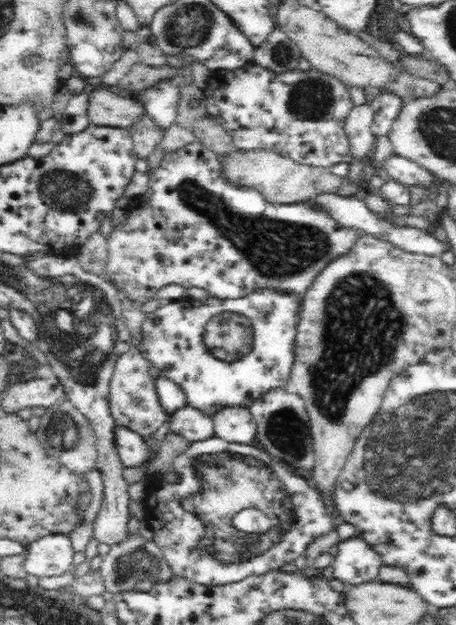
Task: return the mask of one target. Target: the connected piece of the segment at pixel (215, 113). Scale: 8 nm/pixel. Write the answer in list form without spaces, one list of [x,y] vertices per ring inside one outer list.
[[[252,62],[234,70],[214,70],[203,92],[207,116],[223,126],[239,151],[273,150],[291,156],[295,161],[321,168],[343,161],[350,163],[350,141],[344,131],[344,119],[354,103],[348,95],[348,87],[335,76],[312,68],[279,75]]]

